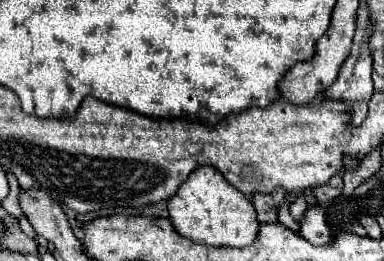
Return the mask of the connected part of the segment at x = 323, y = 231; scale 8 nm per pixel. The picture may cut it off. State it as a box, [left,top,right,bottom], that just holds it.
[298,205,332,245]

